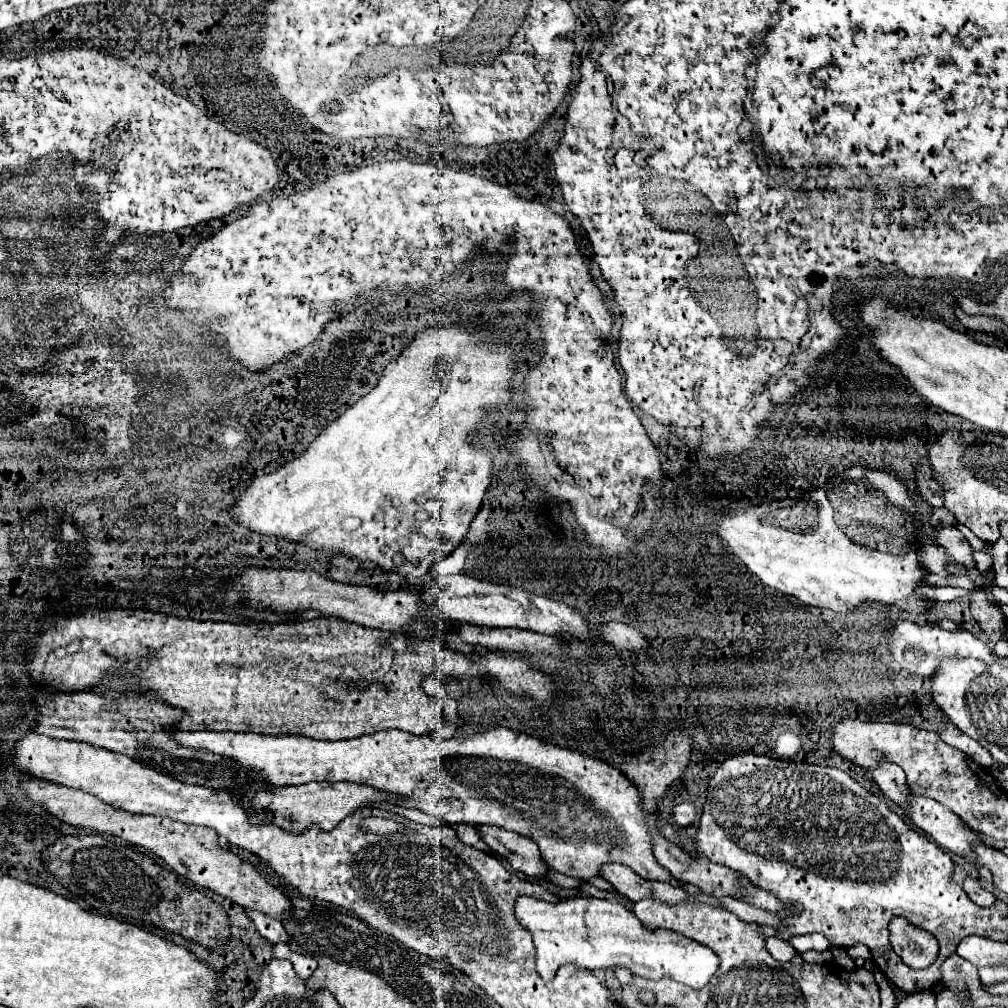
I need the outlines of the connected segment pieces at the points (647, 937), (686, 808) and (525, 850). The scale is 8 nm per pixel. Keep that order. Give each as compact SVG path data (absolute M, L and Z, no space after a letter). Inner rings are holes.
M522 895L514 901L514 917L520 927L532 933L536 947L536 971L546 981L552 979L558 967L566 963L574 963L590 971L624 965L640 977L656 981L670 975L692 989L702 989L718 969L718 957L712 949L678 933L662 929L654 933L646 929L642 921L618 901L576 895L560 899L558 903L546 903L542 899L538 901Z
M680 803L672 811L672 821L678 827L690 827L696 821L696 809L692 803Z
M476 825L476 831L480 839L492 851L506 857L516 871L528 877L540 877L546 873L546 867L542 865L542 859L538 853L538 845L532 839L520 837L496 825Z

